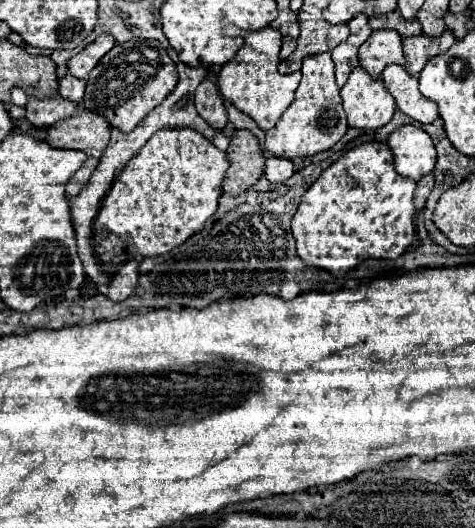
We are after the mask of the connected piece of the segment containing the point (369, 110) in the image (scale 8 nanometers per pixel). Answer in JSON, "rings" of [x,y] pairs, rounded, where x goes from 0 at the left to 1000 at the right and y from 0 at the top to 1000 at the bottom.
{"rings":[[[766,127],[741,131],[733,157],[716,169],[733,241],[800,244],[821,233],[834,195],[804,153],[783,150]]]}

